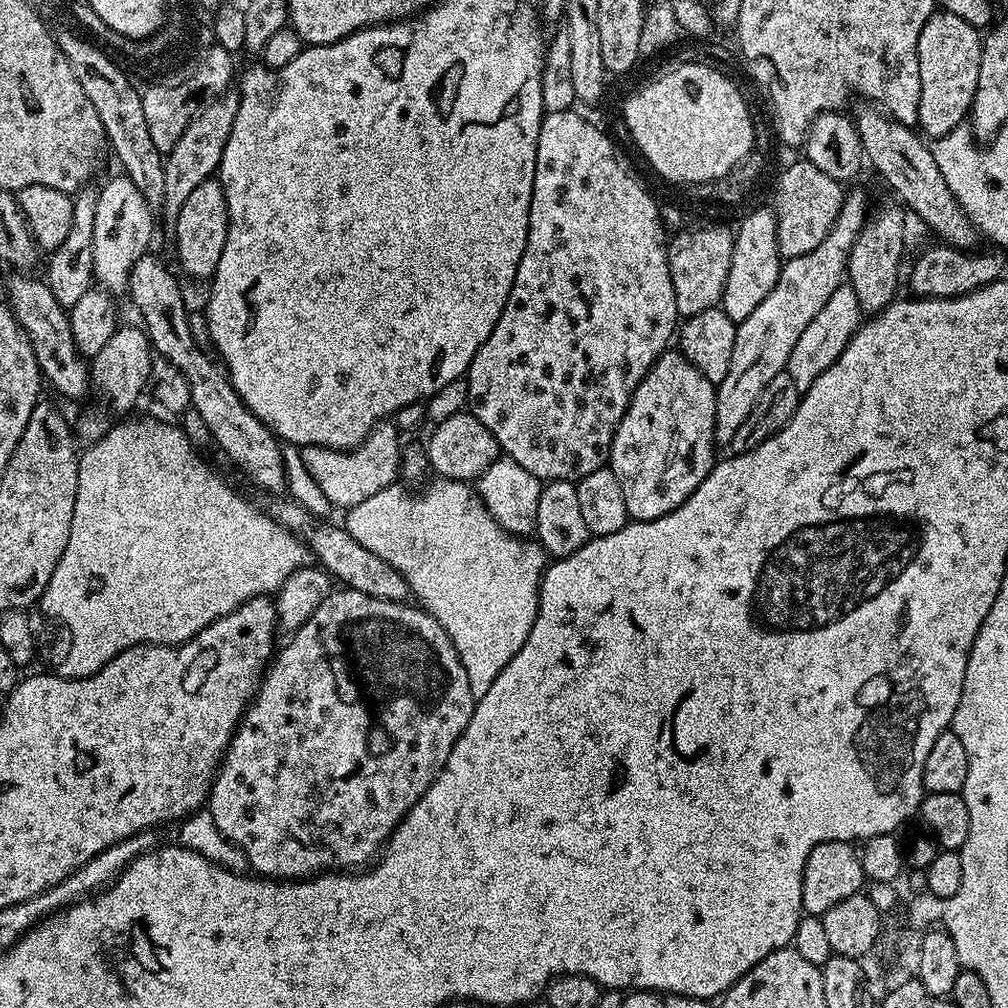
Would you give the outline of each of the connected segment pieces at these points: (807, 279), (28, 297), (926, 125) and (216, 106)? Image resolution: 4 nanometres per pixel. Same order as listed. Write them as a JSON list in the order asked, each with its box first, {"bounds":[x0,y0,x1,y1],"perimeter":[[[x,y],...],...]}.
[{"bounds":[714,191,869,445],"perimeter":[[[849,191],[826,238],[809,253],[785,261],[774,289],[762,298],[762,302],[758,302],[758,306],[754,306],[754,314],[750,314],[750,318],[737,324],[730,370],[726,370],[726,378],[715,385],[714,441],[717,445],[731,445],[742,422],[750,418],[762,390],[770,386],[770,381],[778,373],[785,371],[790,352],[806,326],[814,321],[814,316],[822,310],[833,292],[845,283],[850,252],[869,216],[867,198],[860,192]]]},{"bounds":[6,274,90,400],"perimeter":[[[12,274],[8,280],[6,299],[16,321],[26,330],[30,338],[30,346],[34,350],[34,358],[40,367],[40,375],[45,381],[52,383],[56,392],[69,396],[72,400],[80,400],[90,392],[90,364],[80,355],[74,342],[74,334],[68,321],[69,309],[64,308],[54,298],[43,279],[35,280],[32,274]]]},{"bounds":[916,10,982,138],"perimeter":[[[937,10],[922,26],[922,34],[918,38],[918,78],[920,93],[918,94],[918,118],[916,124],[925,137],[935,138],[950,134],[965,123],[972,111],[974,94],[978,90],[978,66],[980,65],[980,45],[982,36],[977,29],[967,24],[960,17],[950,12]]]},{"bounds":[162,90,239,222],"perimeter":[[[229,90],[224,96],[217,96],[211,102],[205,103],[202,111],[193,116],[192,121],[185,126],[184,133],[174,148],[164,156],[166,198],[162,215],[168,219],[168,222],[175,221],[186,198],[190,198],[190,194],[195,188],[202,186],[202,182],[211,180],[217,175],[239,105],[239,95],[232,90]]]}]

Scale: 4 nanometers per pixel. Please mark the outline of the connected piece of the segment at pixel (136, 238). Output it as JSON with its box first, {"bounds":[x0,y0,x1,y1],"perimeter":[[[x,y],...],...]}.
{"bounds":[94,174,153,294],"perimeter":[[[117,174],[112,181],[96,193],[96,209],[94,210],[94,280],[97,285],[103,286],[109,293],[122,294],[128,292],[128,279],[136,263],[149,251],[148,243],[152,240],[153,209],[149,208],[146,198],[130,182],[127,176]]]}

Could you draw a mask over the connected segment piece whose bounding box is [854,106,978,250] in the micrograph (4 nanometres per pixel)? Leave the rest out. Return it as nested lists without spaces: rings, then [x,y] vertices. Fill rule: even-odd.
[[[864,107],[868,108],[855,113],[854,119],[867,163],[876,167],[877,174],[900,195],[899,203],[911,215],[913,212],[936,238],[951,248],[975,249],[978,233],[962,206],[952,196],[950,186],[946,186],[946,178],[942,178],[942,170],[938,170],[938,162],[934,162],[932,149],[922,139],[921,133],[893,120],[879,107]]]

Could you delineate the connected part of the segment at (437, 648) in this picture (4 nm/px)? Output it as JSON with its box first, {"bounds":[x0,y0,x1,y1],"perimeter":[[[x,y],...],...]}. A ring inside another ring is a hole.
{"bounds":[206,587,474,881],"perimeter":[[[341,587],[339,591],[329,591],[328,597],[314,610],[314,614],[310,614],[307,622],[291,633],[289,640],[292,641],[281,652],[279,649],[275,653],[262,678],[259,692],[249,704],[228,745],[220,771],[212,781],[212,791],[208,794],[206,808],[214,816],[218,830],[245,852],[251,871],[264,878],[297,881],[325,872],[360,870],[371,865],[401,818],[412,809],[414,802],[422,798],[422,794],[426,794],[434,778],[438,778],[446,766],[446,758],[450,758],[450,750],[454,750],[454,742],[458,742],[472,717],[474,701],[466,670],[462,670],[462,662],[446,630],[442,630],[431,614],[411,603],[395,604],[392,598],[362,594],[353,588]]]}

